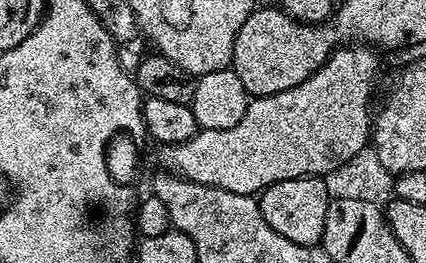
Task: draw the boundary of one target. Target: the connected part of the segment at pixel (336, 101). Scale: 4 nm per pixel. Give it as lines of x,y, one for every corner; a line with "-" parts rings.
346,44
331,54
330,59
323,64
319,70
304,84
296,84
296,88
288,88
284,92
276,92
272,96
263,98
251,97
247,104
247,110
244,112
242,122
233,124
232,128
221,128
220,131
199,129
188,140
184,140
175,146
162,146
162,162
167,171
177,174
179,178
187,178
189,182
204,184
205,186
215,186
216,188
227,189
228,192
257,195
259,192
266,190
272,184
280,180
292,180
293,178
317,178
325,176
332,172
334,168
339,168
346,160
351,160
362,150
367,149
368,143
372,138
372,109
370,110
370,93
374,90
374,77
378,74
378,58
373,54
371,47
366,44

